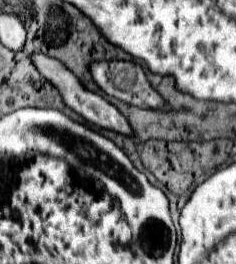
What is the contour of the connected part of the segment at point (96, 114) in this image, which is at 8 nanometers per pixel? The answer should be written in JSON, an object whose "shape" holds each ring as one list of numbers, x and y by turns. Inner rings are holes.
{"shape":[[31,53,29,59,31,59,31,63,37,67,37,71,39,71,45,79,49,79,49,81,59,89,59,93,63,95,65,105,69,105,69,107,71,107,73,111,77,111,81,117,85,117,87,121,91,121,93,125,99,125,99,127,103,127,103,129,111,129,111,131,117,131,117,133,127,135,127,137,133,137,133,135,135,135,133,127,129,125,129,121,125,121,125,117,119,113,119,109,113,107,109,101,105,101,101,95,97,95,97,93,93,93,93,91,87,91,87,89,79,83,79,79,77,79,63,63,59,63,57,59,53,59,53,57,49,57,49,55,43,55,43,53]]}

